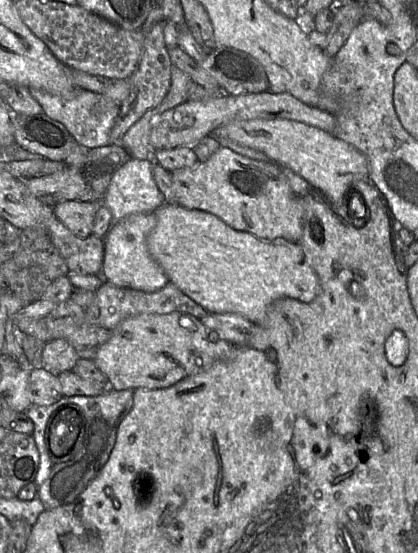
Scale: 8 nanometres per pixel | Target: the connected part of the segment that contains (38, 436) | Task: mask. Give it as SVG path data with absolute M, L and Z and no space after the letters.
M107 390L95 396L62 396L57 402L49 406L38 406L31 404L25 414L33 421L33 438L35 445L40 451L46 451L44 433L46 424L53 413L58 413L60 407L78 406L82 409L85 419L83 444L75 456L66 462L54 463L48 478L37 486L37 498L39 498L45 509L53 509L73 502L86 488L88 483L101 471L114 448L117 429L121 420L129 413L133 405L134 390Z

